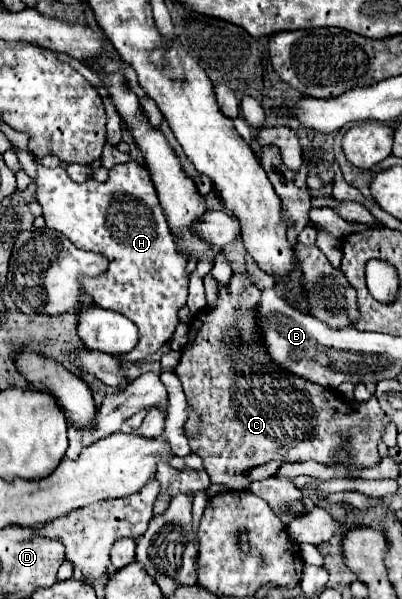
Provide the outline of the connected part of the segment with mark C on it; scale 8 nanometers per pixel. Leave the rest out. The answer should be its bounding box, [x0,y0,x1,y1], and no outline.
[174,272,384,490]

